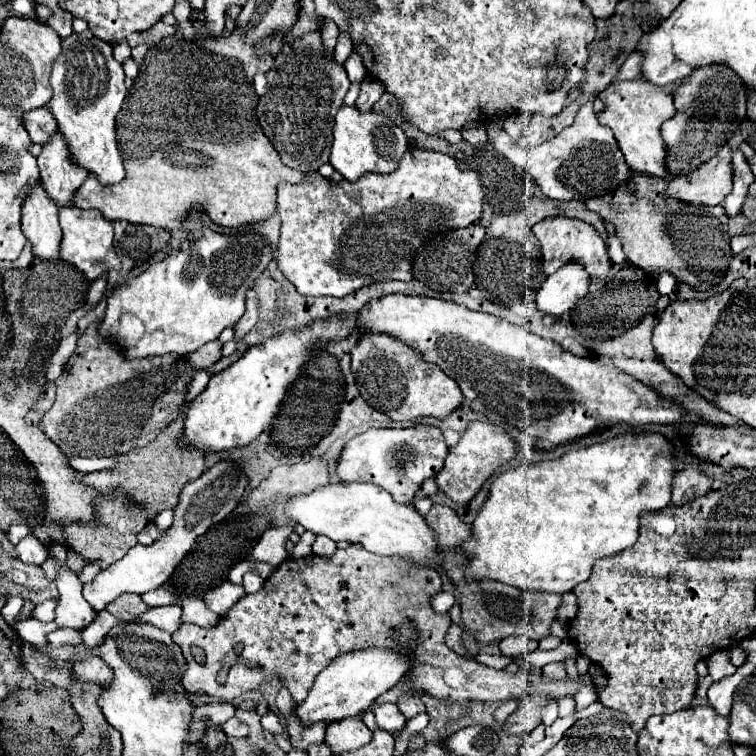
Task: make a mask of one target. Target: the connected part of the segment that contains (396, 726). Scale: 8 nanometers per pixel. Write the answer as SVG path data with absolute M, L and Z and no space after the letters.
M386 703L373 710L378 726L392 735L402 730L407 722L396 704Z

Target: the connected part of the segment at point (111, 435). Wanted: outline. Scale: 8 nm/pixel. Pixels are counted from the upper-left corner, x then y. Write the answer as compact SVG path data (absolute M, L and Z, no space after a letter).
M91 324L87 332L77 340L77 348L67 360L63 374L55 380L57 398L53 406L41 416L39 424L47 438L67 456L115 456L139 446L147 446L181 412L185 388L195 372L195 368L191 368L183 358L173 358L171 354L155 358L155 366L149 358L127 360L119 348L97 336L97 326L99 324Z

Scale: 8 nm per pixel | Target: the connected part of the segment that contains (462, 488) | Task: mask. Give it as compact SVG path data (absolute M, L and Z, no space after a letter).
M471 422L465 434L461 436L461 440L457 442L457 446L449 450L445 466L437 476L439 490L445 492L453 502L467 508L469 500L479 492L483 482L501 464L507 464L515 454L517 454L517 442L507 432L503 432L499 426L487 424L487 422Z

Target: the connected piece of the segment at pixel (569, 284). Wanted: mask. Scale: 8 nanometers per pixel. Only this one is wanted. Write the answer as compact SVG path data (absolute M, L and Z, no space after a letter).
M565 264L541 284L537 292L537 310L555 320L565 316L577 300L587 294L589 282L591 278L581 264Z

